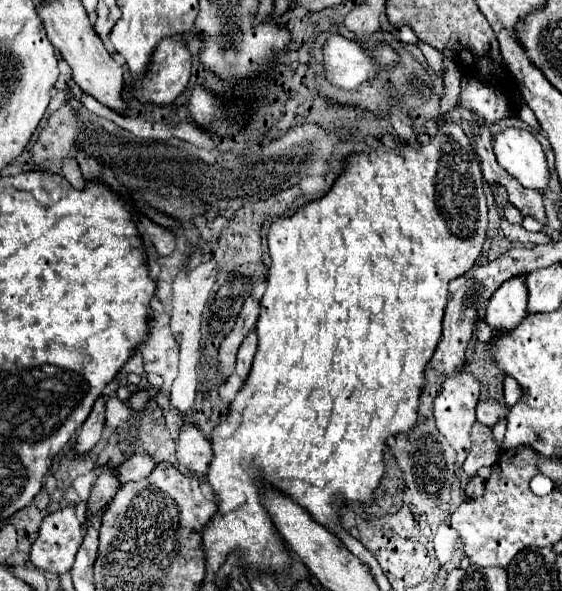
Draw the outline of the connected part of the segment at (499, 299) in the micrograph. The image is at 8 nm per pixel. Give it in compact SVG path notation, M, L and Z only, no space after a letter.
M513 276L503 282L487 304L487 324L493 330L511 330L527 314L525 276Z

